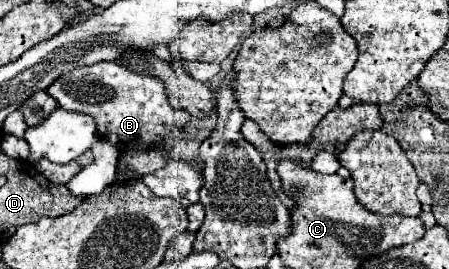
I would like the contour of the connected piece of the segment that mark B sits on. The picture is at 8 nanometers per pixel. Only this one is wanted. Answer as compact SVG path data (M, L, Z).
M98 62L94 66L82 66L68 74L62 74L48 94L60 104L60 108L80 114L90 114L98 124L100 138L112 142L120 154L124 152L148 152L160 144L170 144L172 128L184 132L190 112L170 106L166 84L156 76L136 74L120 62Z

